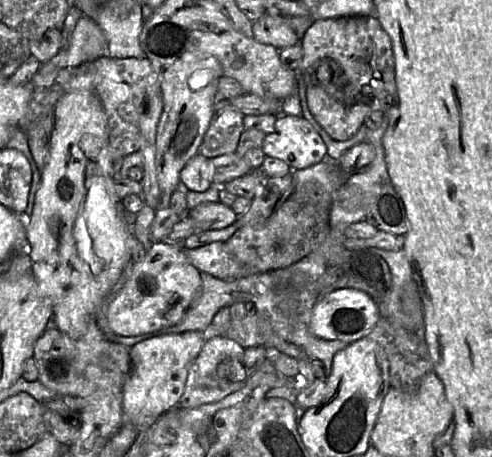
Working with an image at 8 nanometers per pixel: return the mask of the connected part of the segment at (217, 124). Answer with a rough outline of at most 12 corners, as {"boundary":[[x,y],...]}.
{"boundary":[[218,99],[199,153],[235,153],[244,115]]}

